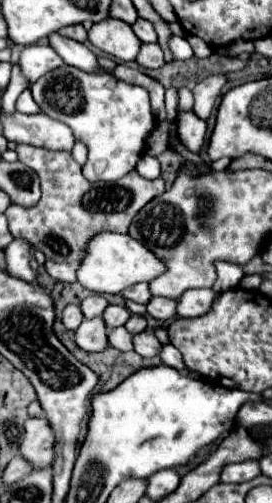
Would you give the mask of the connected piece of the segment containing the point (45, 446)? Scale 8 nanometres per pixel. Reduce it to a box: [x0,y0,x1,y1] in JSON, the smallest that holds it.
[21,417,55,469]

